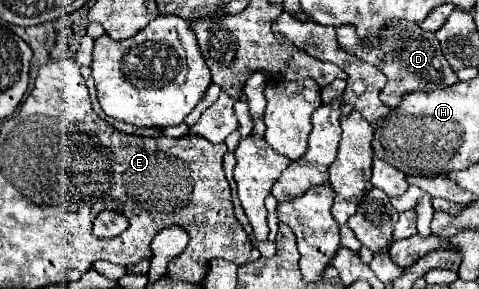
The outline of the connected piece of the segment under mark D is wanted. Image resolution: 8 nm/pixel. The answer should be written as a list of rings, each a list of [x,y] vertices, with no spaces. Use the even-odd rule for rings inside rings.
[[[406,22],[392,24],[390,28],[386,28],[386,32],[382,32],[382,40],[376,40],[376,44],[372,44],[372,42],[366,44],[362,38],[358,38],[356,28],[340,26],[338,28],[338,44],[346,52],[368,60],[370,64],[374,64],[376,68],[380,68],[386,74],[388,84],[380,92],[380,100],[388,108],[398,108],[404,94],[448,88],[458,82],[458,76],[446,62],[436,36],[430,32],[424,32],[418,24],[406,24]],[[394,62],[398,62],[398,64],[394,64]]]

